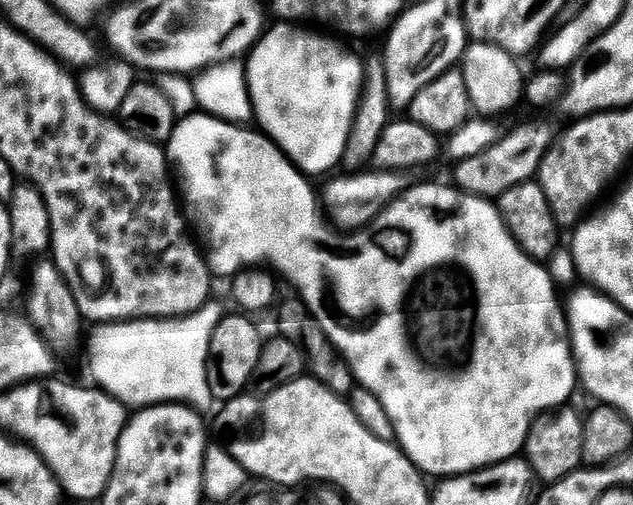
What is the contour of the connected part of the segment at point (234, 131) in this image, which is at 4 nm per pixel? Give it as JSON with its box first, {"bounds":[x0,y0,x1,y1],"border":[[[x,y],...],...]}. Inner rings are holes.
{"bounds":[165,22,577,477],"border":[[[275,22],[272,28],[270,25],[264,31],[246,57],[247,91],[251,94],[253,116],[256,121],[259,119],[260,126],[271,135],[272,142],[265,135],[249,130],[250,127],[222,120],[210,113],[196,112],[197,114],[185,119],[182,117],[176,123],[171,139],[165,145],[165,151],[177,176],[179,171],[179,176],[183,179],[183,192],[187,195],[188,204],[185,206],[185,216],[200,243],[204,244],[202,247],[208,268],[216,277],[230,278],[244,271],[248,266],[263,266],[266,265],[263,264],[266,260],[271,260],[270,267],[280,277],[283,275],[285,279],[291,280],[295,272],[299,275],[295,280],[295,288],[299,292],[307,288],[307,280],[303,277],[306,272],[311,272],[311,284],[315,288],[322,286],[324,276],[335,291],[336,306],[347,315],[347,320],[331,320],[335,316],[335,304],[329,297],[311,296],[306,297],[305,303],[312,320],[318,322],[319,329],[338,348],[339,355],[351,368],[352,377],[368,392],[374,394],[381,402],[381,406],[385,406],[395,427],[395,440],[398,447],[402,448],[415,467],[428,477],[466,476],[481,468],[489,468],[492,464],[500,464],[502,460],[518,457],[524,451],[527,435],[534,420],[545,412],[566,405],[570,401],[567,399],[575,392],[575,384],[577,388],[577,369],[567,331],[567,317],[561,307],[561,296],[559,300],[558,294],[555,293],[557,284],[542,263],[520,253],[518,242],[511,239],[509,230],[503,225],[498,207],[492,201],[482,200],[480,196],[470,196],[454,186],[446,188],[443,184],[419,184],[416,188],[415,185],[408,187],[403,195],[395,197],[384,208],[383,213],[376,220],[350,234],[340,234],[338,229],[325,221],[324,213],[319,207],[317,192],[314,192],[306,178],[285,155],[299,168],[336,167],[338,169],[343,159],[343,151],[346,148],[346,140],[349,138],[351,122],[354,120],[355,107],[359,100],[363,64],[349,49],[342,48],[337,41],[330,40],[327,36],[330,35],[307,26],[300,26],[295,22]]]}

